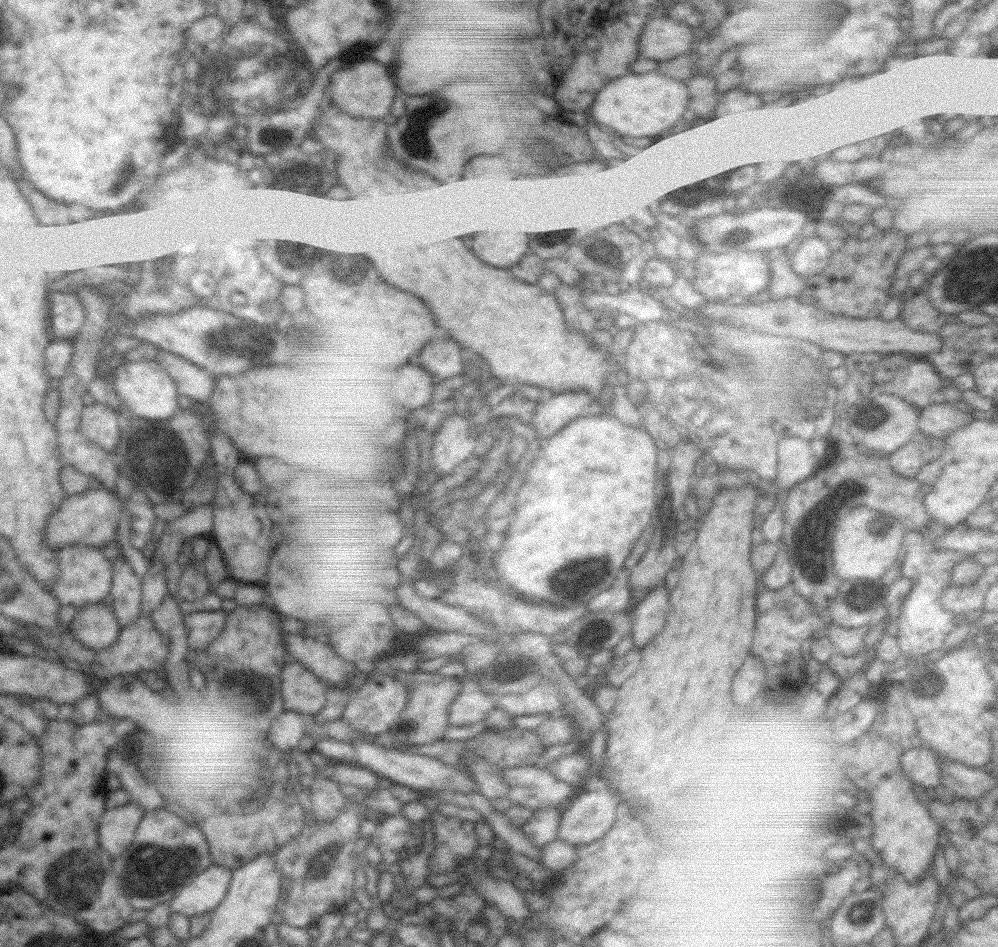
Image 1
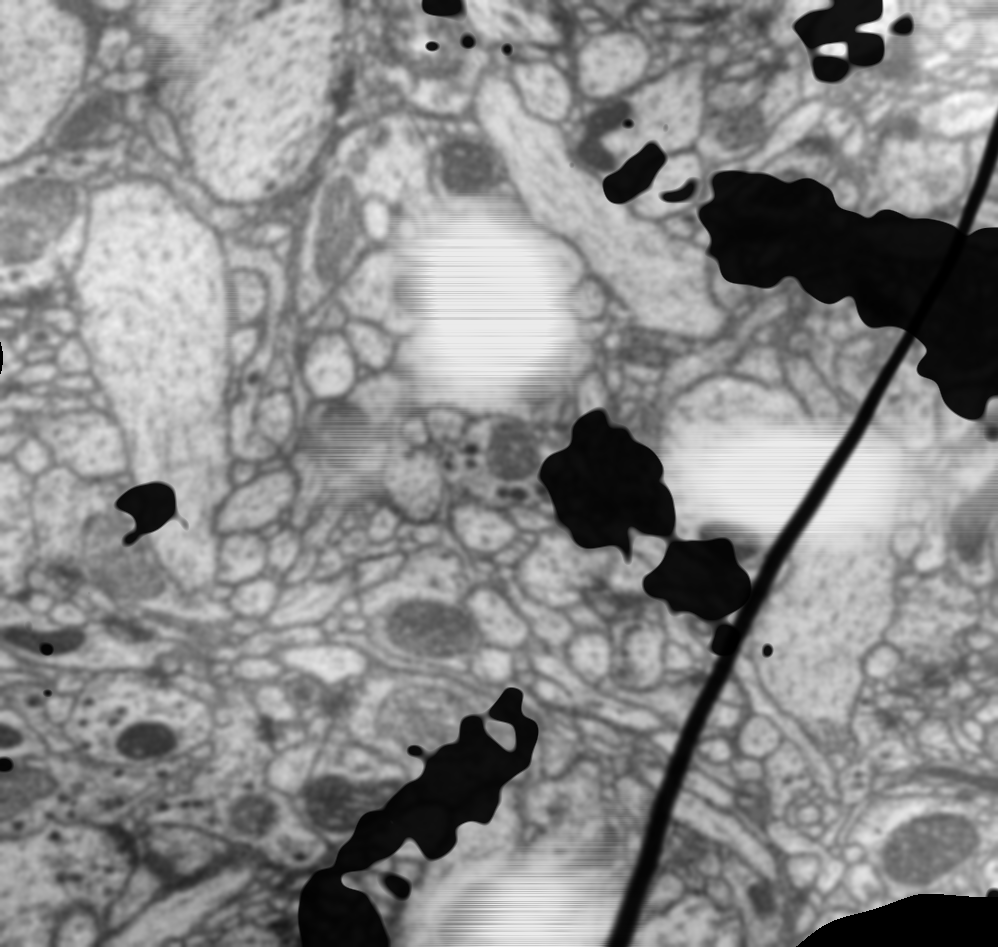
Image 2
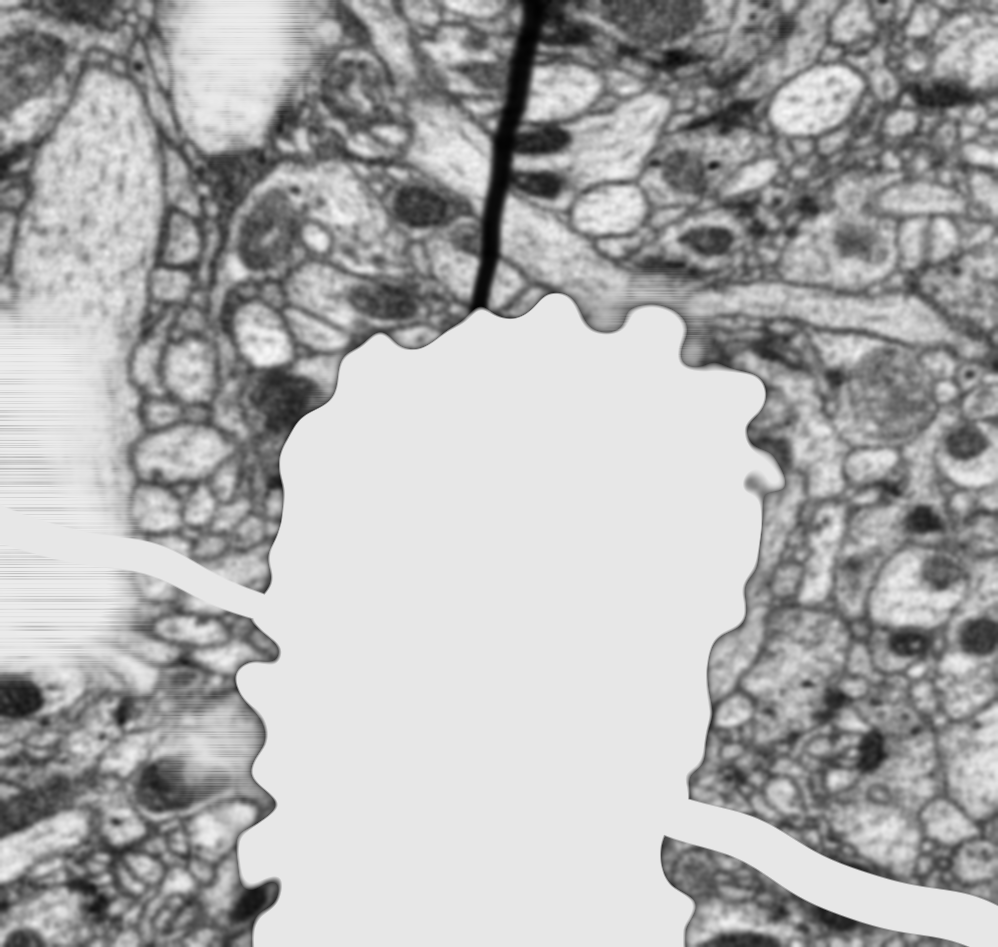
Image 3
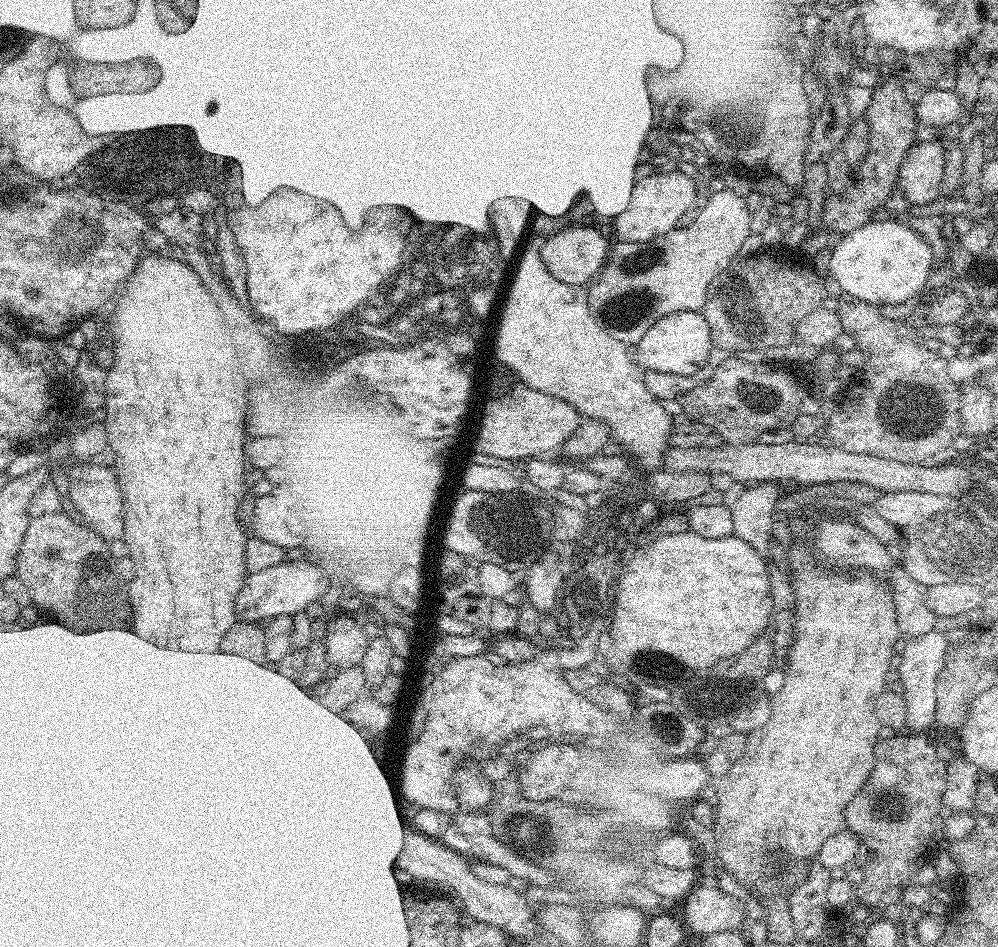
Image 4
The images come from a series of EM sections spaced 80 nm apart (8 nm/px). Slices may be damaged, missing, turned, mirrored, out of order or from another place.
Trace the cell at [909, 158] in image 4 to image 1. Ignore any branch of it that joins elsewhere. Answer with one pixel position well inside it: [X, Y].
[664, 39]

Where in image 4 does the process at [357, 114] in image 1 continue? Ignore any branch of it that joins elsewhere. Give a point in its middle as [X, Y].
[576, 253]

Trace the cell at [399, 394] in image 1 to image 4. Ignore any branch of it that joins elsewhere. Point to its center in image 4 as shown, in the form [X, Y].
[545, 476]

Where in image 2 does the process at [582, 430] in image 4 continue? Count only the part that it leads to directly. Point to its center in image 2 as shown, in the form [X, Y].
[589, 300]

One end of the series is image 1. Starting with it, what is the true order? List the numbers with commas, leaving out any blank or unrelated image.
1, 2, 3, 4

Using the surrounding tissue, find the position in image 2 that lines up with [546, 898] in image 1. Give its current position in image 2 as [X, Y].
[732, 804]

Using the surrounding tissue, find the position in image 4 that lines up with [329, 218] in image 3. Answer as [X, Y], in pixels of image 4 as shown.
[412, 391]

